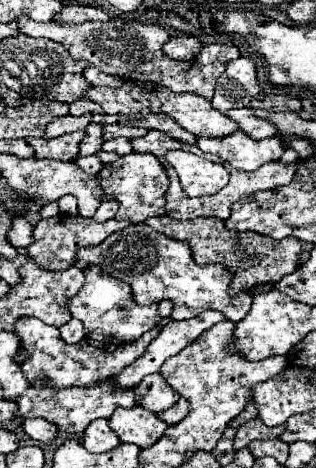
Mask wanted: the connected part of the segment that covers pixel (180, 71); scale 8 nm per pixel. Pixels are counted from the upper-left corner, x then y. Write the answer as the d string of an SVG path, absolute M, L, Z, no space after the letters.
M19 16L17 18L17 28L27 34L27 36L35 36L35 38L49 38L49 40L55 40L59 44L63 44L71 58L75 60L85 60L97 68L101 68L103 72L107 74L115 74L115 76L123 76L123 78L129 78L129 80L141 80L141 82L155 82L171 92L193 92L197 96L203 96L207 100L213 98L213 88L215 88L215 82L217 78L225 72L225 64L207 64L207 66L201 66L197 62L177 62L177 60L171 60L169 56L165 56L163 52L163 44L171 38L167 34L165 28L157 26L157 24L141 24L141 22L135 22L135 20L107 20L107 22L83 22L83 24L65 24L65 22L35 22L27 16Z

